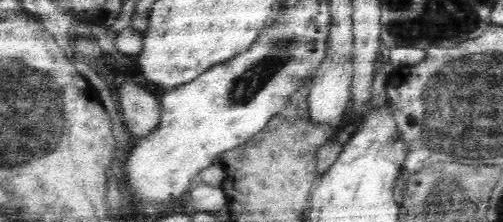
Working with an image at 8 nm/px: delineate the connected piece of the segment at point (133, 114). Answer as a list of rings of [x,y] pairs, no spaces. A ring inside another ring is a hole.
[[[125,80],[117,90],[121,117],[129,133],[142,137],[155,130],[160,120],[160,102],[143,84]]]

